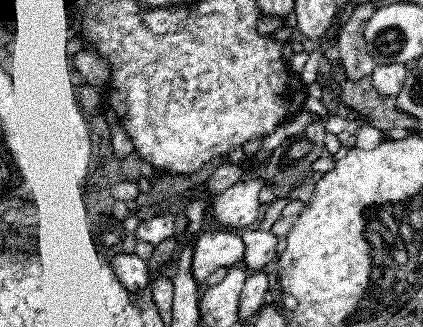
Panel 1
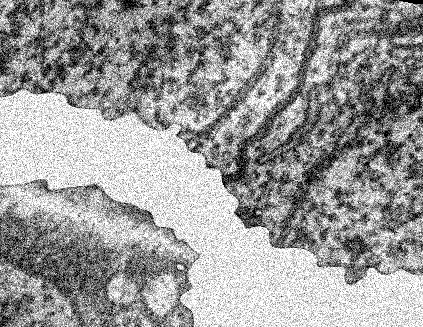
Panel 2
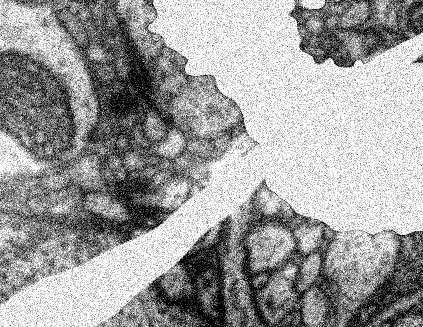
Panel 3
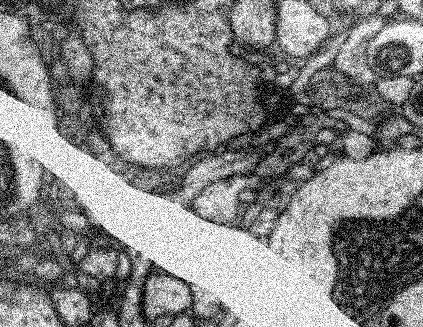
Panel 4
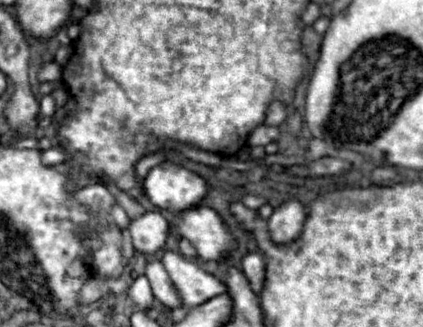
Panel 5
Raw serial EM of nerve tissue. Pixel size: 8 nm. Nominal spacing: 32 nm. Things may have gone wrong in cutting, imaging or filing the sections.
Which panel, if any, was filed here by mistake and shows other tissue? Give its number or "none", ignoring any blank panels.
2

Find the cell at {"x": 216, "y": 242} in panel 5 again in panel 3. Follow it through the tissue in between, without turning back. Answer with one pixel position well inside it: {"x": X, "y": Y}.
{"x": 269, "y": 247}

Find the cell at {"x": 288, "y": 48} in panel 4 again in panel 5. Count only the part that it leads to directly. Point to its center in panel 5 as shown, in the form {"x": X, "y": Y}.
{"x": 40, "y": 6}

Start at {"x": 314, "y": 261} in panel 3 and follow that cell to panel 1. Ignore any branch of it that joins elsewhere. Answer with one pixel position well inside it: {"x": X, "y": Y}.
{"x": 256, "y": 286}

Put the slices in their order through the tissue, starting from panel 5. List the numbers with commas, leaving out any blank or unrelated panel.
5, 1, 4, 3

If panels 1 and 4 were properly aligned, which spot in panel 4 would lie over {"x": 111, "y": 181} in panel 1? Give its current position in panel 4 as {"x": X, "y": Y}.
{"x": 64, "y": 209}

